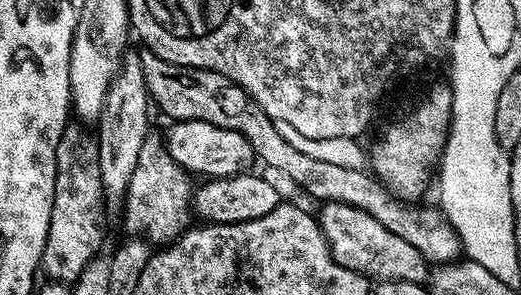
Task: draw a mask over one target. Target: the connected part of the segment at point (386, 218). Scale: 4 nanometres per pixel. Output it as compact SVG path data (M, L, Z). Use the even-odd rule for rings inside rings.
M146 49L140 50L138 52L138 56L139 60L141 61L141 69L145 73L145 85L147 86L147 94L149 96L150 102L154 104L154 106L156 103L156 105L159 106L160 109L168 115L168 120L178 121L180 123L184 123L185 121L205 121L209 125L217 125L221 129L233 129L237 133L241 133L241 137L245 137L245 141L249 141L249 145L253 145L255 154L261 160L263 167L281 169L281 173L287 174L289 176L289 181L293 181L296 185L296 188L298 188L302 194L304 191L305 194L312 195L313 198L319 199L318 201L322 201L323 203L344 203L345 205L353 205L357 209L361 209L365 213L369 213L369 217L373 217L377 221L381 221L381 225L385 225L385 229L389 229L389 233L393 233L397 237L402 237L402 239L405 241L409 241L409 245L416 247L417 250L421 252L421 257L425 257L427 259L428 264L442 265L444 263L454 263L460 258L460 256L463 255L463 246L457 237L457 233L453 229L453 225L449 225L449 221L444 217L438 206L431 205L431 207L419 207L423 205L416 205L414 202L398 199L396 195L392 194L391 191L388 191L387 188L379 182L378 178L376 178L376 176L372 174L370 170L364 169L364 171L362 171L362 169L359 167L346 167L345 164L334 163L334 161L331 159L318 159L317 156L310 155L309 152L302 151L302 149L299 147L294 147L294 145L291 144L290 141L287 140L281 132L279 132L282 130L280 130L280 128L277 126L275 120L270 119L269 116L267 116L265 112L263 112L260 107L258 107L257 104L253 102L252 99L250 99L250 97L245 93L245 89L241 89L233 81L229 81L227 78L225 78L225 76L223 76L221 73L217 73L216 71L206 71L200 67L182 67L181 65L173 65L169 61L165 61L161 57L157 57L153 52Z

